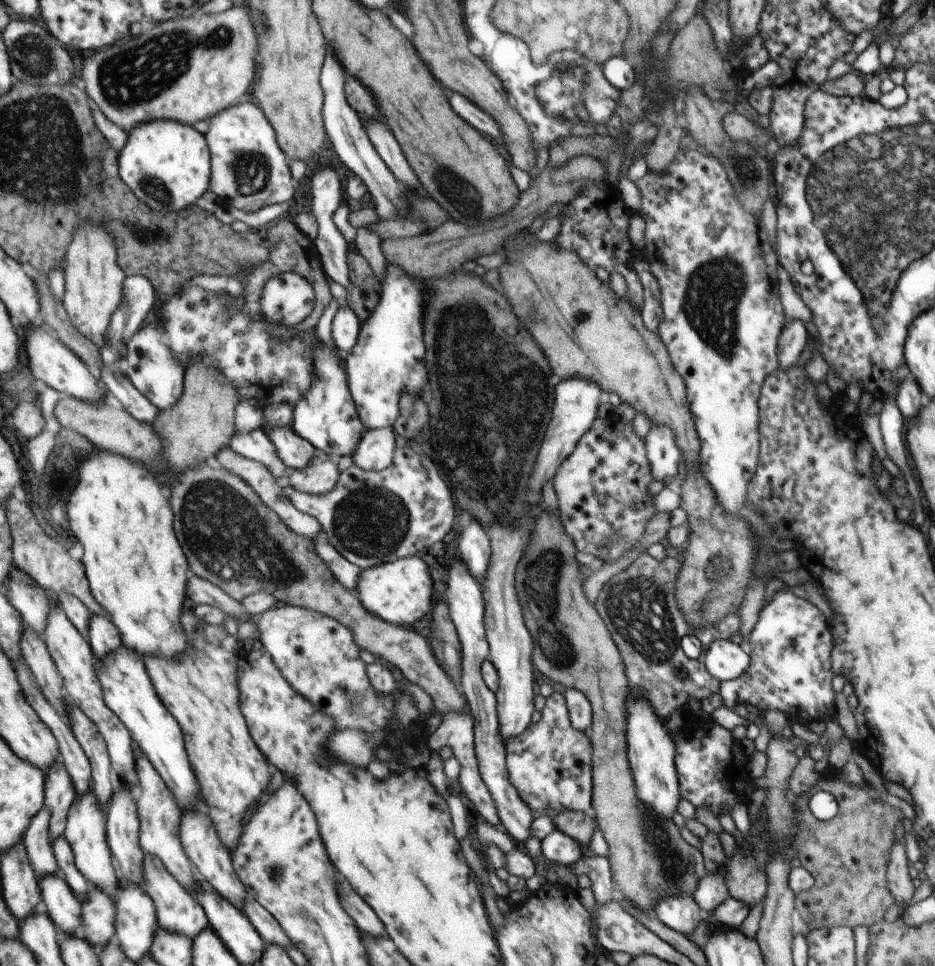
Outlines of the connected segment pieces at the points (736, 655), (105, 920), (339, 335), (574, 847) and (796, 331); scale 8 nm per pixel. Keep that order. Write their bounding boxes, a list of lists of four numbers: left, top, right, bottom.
[[701,640,751,682],[82,888,116,950],[332,305,362,355],[540,831,582,866],[778,320,810,369]]

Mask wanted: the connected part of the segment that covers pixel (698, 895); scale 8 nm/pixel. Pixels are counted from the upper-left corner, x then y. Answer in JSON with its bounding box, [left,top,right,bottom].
[691,869,729,920]

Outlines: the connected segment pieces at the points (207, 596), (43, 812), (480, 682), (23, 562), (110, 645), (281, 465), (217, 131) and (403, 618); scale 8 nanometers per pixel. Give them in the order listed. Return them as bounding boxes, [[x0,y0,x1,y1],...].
[[186,571,241,618],[23,804,66,880],[449,556,533,844],[4,494,101,614],[88,615,123,658],[230,428,292,482],[205,102,297,212],[356,555,439,625]]

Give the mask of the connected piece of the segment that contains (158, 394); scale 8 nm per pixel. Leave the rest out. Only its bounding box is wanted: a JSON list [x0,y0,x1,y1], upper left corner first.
[125,324,186,411]

